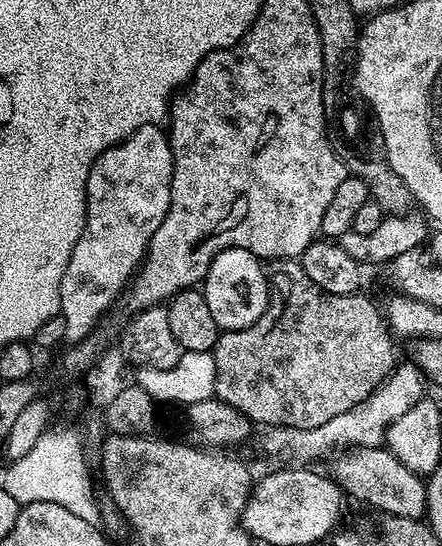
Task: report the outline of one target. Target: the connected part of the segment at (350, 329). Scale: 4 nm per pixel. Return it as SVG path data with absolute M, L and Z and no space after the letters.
M272 259L266 264L267 273L267 308L253 325L245 329L236 331L225 331L220 334L219 339L215 342L215 394L214 398L225 401L225 405L233 405L245 417L251 419L252 424L259 425L264 423L264 428L273 427L296 427L297 429L317 429L317 425L325 425L325 421L333 421L333 417L338 417L349 409L361 405L361 401L368 399L371 394L378 389L379 384L395 370L397 358L395 359L396 340L389 332L384 318L375 309L374 303L366 299L363 293L353 295L330 295L325 293L325 289L317 289L313 281L309 281L305 273L302 262L293 259Z

